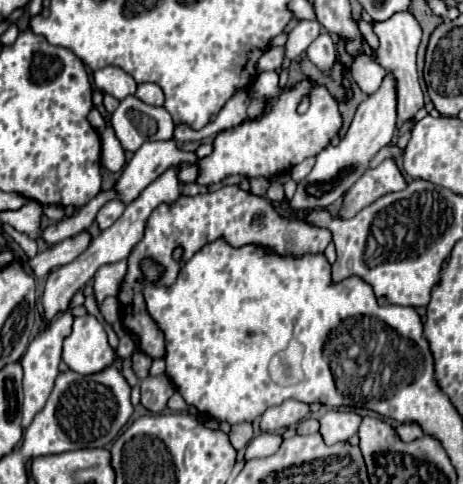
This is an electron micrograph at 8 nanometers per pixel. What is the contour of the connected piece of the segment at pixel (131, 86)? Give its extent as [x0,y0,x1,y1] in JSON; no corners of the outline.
[93,66,137,100]

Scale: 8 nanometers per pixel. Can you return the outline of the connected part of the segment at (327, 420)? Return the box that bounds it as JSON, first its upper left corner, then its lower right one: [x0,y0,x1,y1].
[321,410,361,444]

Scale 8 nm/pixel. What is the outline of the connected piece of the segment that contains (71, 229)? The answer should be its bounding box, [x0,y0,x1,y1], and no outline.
[41,188,117,246]

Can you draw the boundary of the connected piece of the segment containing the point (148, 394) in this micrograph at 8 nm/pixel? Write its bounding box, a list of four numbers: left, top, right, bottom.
[141,374,175,412]

